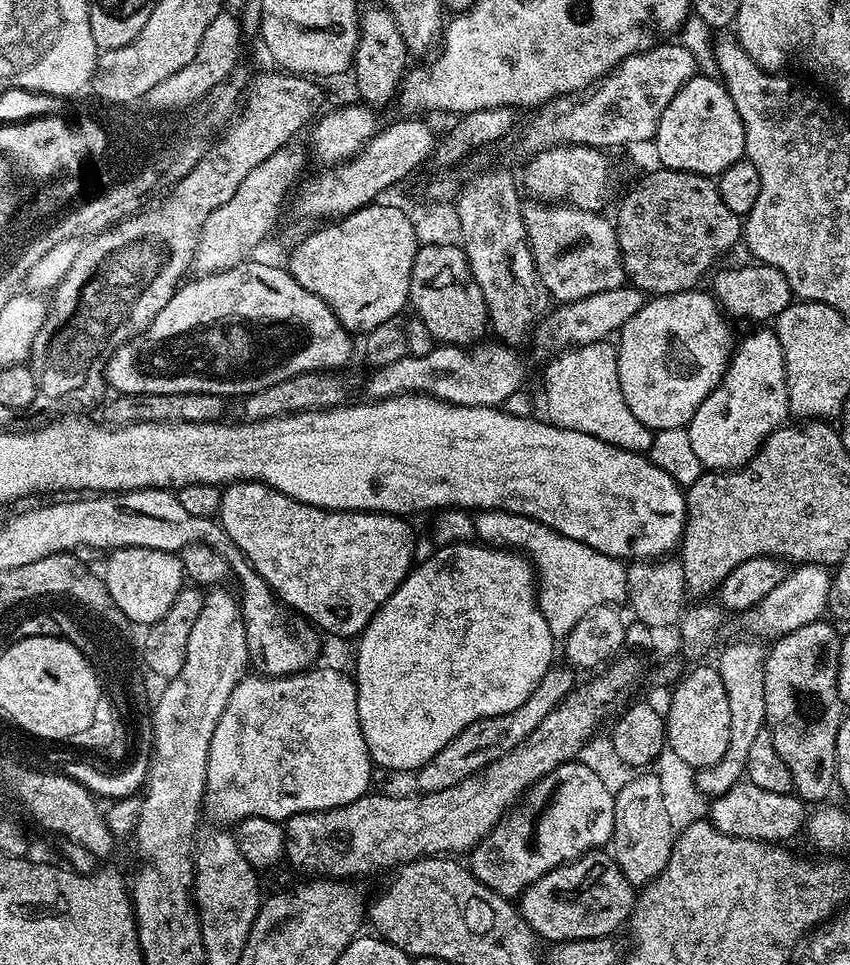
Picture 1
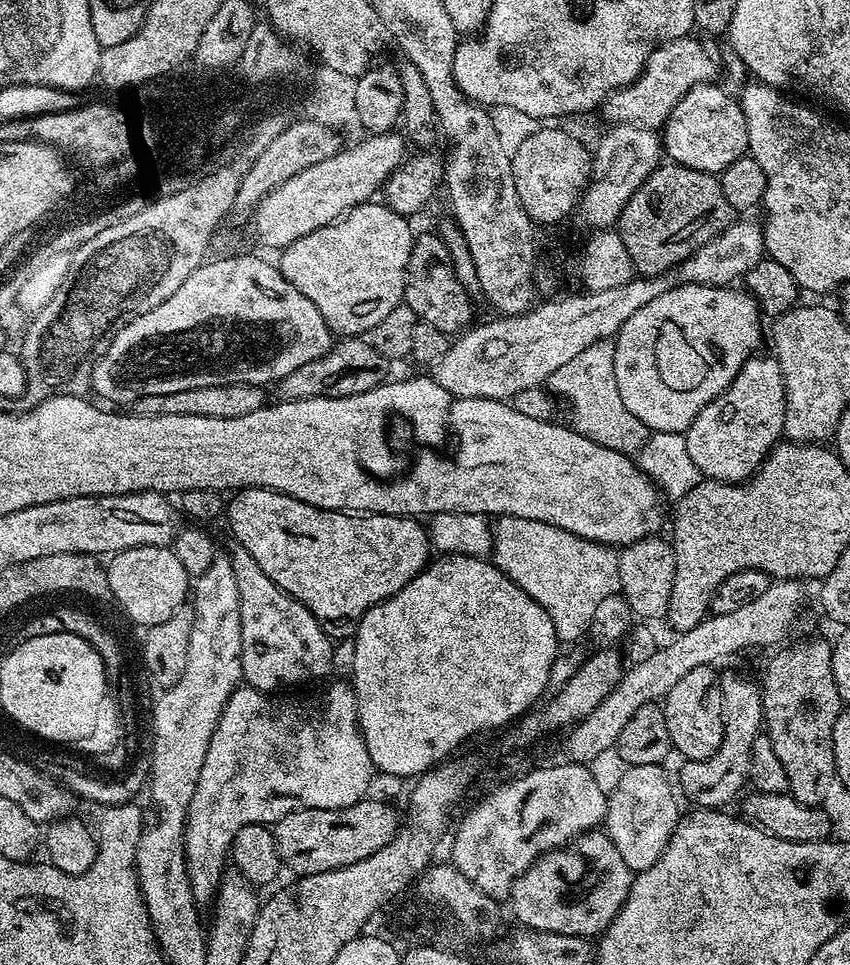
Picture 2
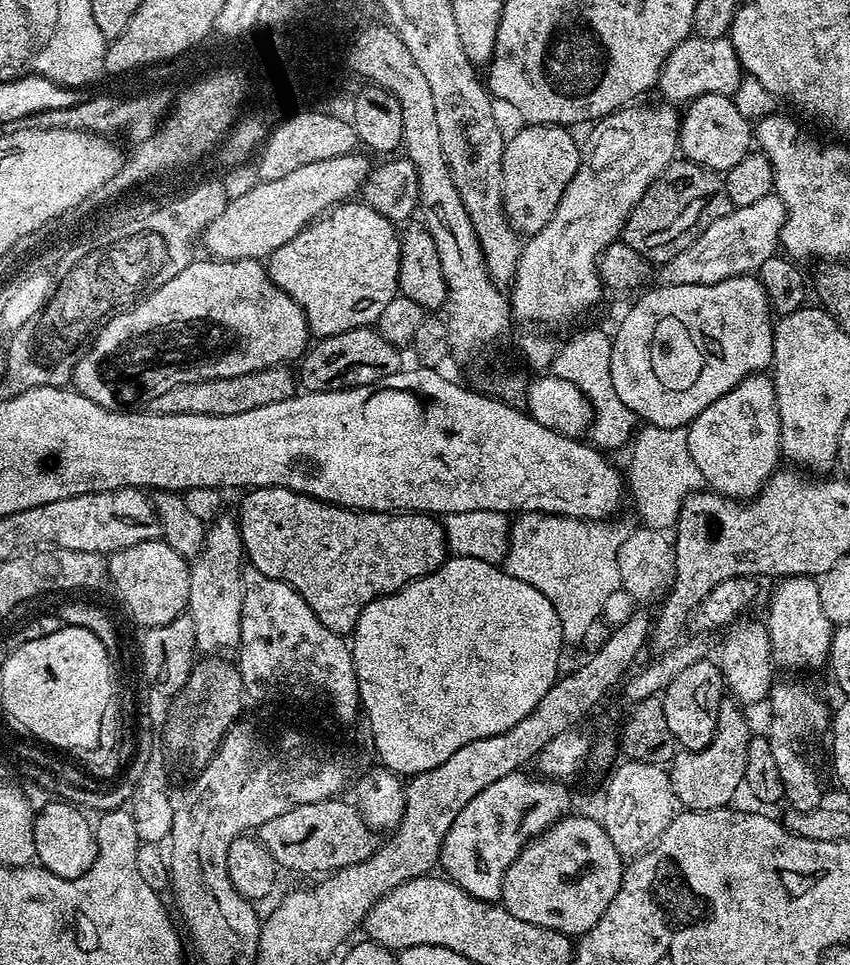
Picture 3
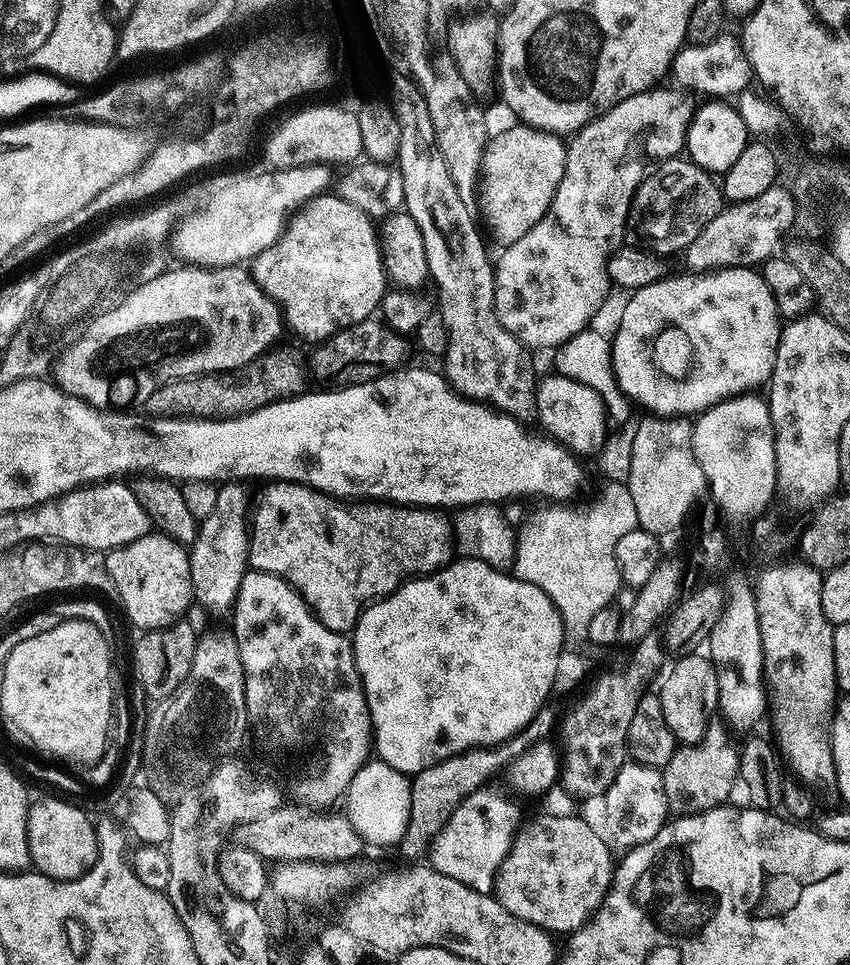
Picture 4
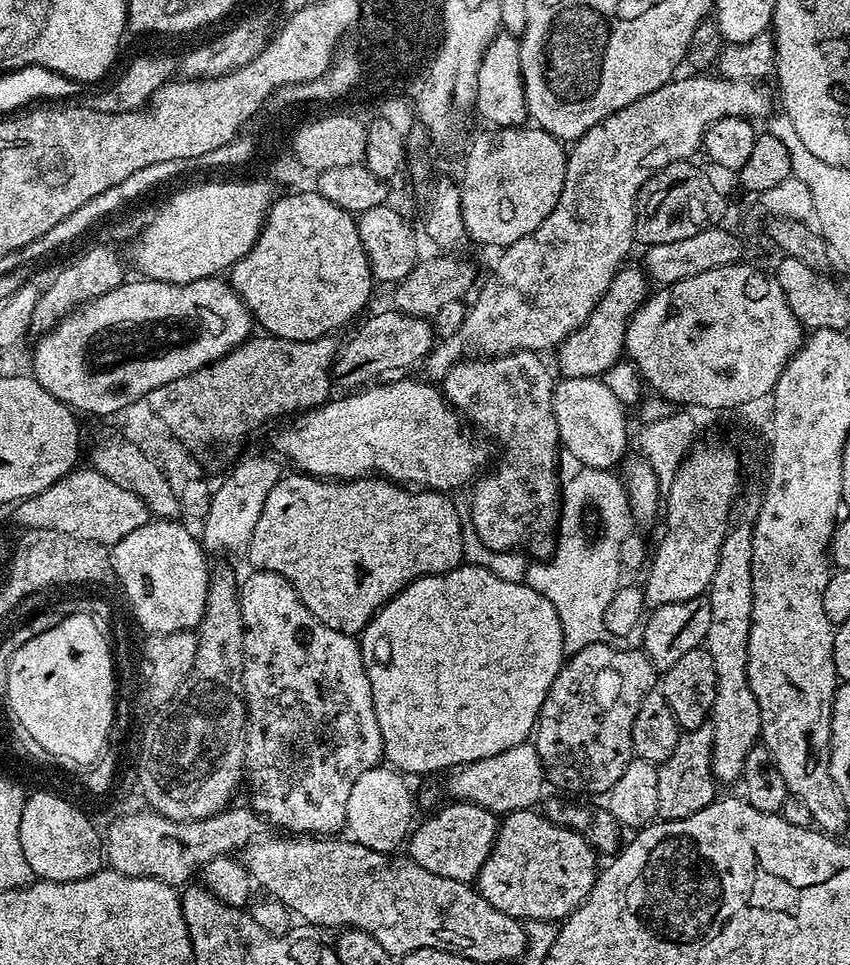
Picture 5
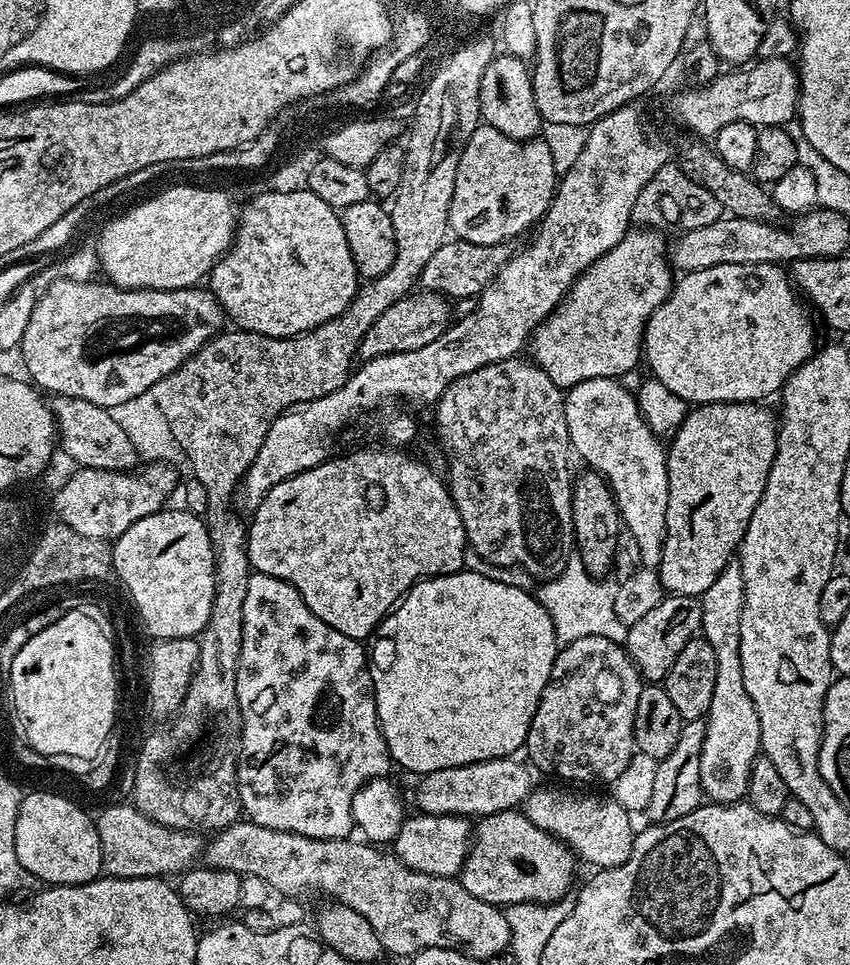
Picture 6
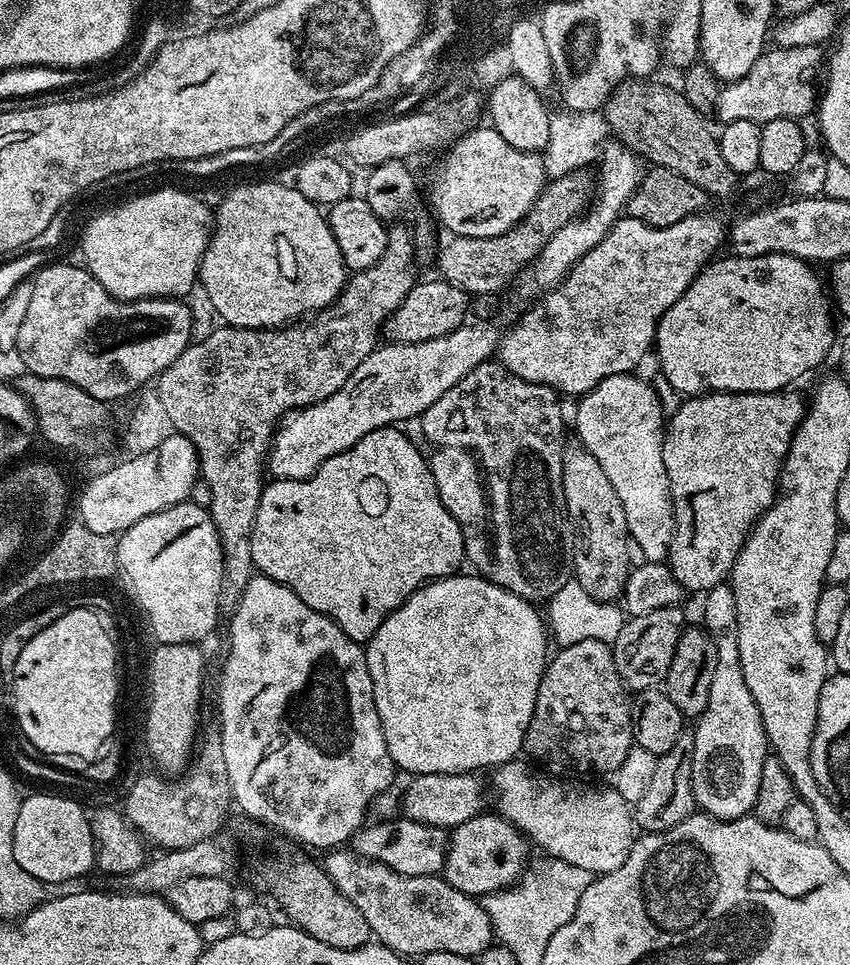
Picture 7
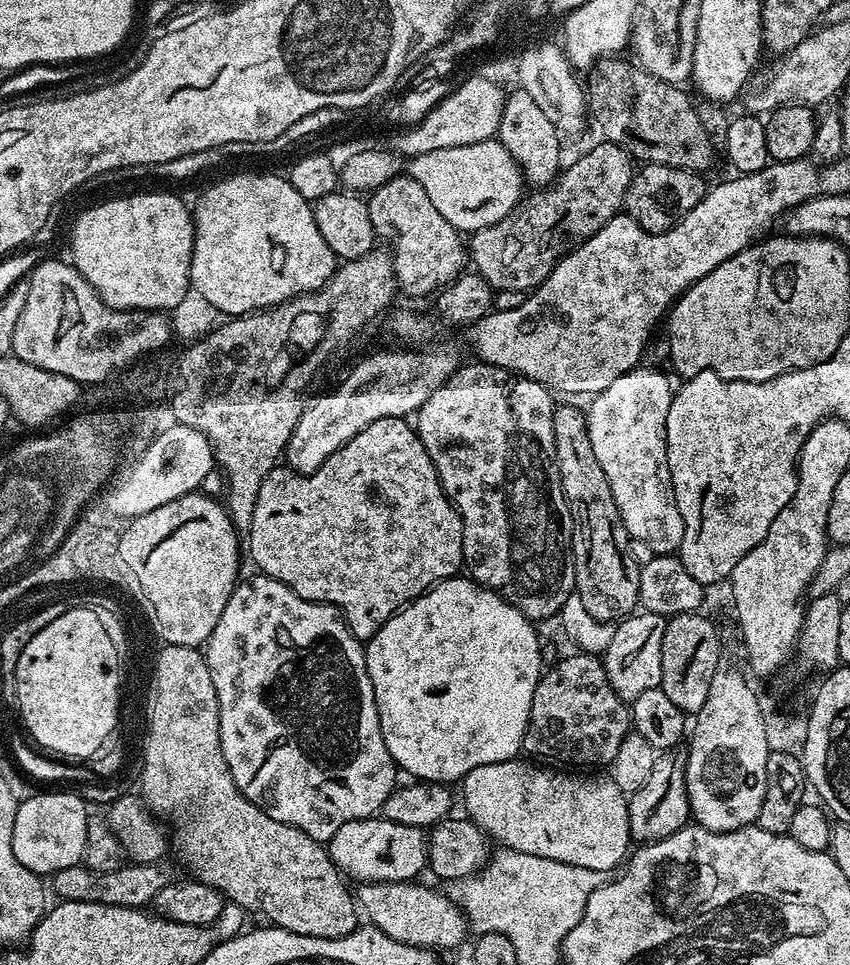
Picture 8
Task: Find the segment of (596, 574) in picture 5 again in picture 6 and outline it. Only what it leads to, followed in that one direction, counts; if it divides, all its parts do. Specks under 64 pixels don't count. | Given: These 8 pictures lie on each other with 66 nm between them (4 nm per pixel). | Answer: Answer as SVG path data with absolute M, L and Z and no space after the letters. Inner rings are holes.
M579 558L568 559L562 574L543 581L538 588L538 599L546 614L550 614L550 622L554 622L557 645L568 645L578 638L591 635L619 642L627 641L628 625L619 620L614 610L616 587L608 578L597 578L589 574Z

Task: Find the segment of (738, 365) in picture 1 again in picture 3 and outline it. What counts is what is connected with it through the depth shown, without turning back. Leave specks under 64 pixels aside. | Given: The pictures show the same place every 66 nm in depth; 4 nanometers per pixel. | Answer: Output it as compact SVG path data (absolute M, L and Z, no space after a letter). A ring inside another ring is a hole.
M753 374L726 394L718 398L702 414L698 414L691 424L687 425L690 458L701 471L703 483L713 492L728 497L729 500L747 502L757 496L768 483L773 472L781 463L780 423L776 409L776 391L772 385L771 375Z

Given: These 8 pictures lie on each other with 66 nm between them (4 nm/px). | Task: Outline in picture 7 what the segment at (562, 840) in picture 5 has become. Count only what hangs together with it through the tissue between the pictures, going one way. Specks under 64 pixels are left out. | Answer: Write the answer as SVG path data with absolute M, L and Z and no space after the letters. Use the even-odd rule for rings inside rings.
M488 810L481 811L480 815L451 829L448 838L448 853L444 859L442 873L444 881L454 886L454 890L462 890L468 896L477 898L512 887L529 863L528 837L522 835L503 816L489 812Z

